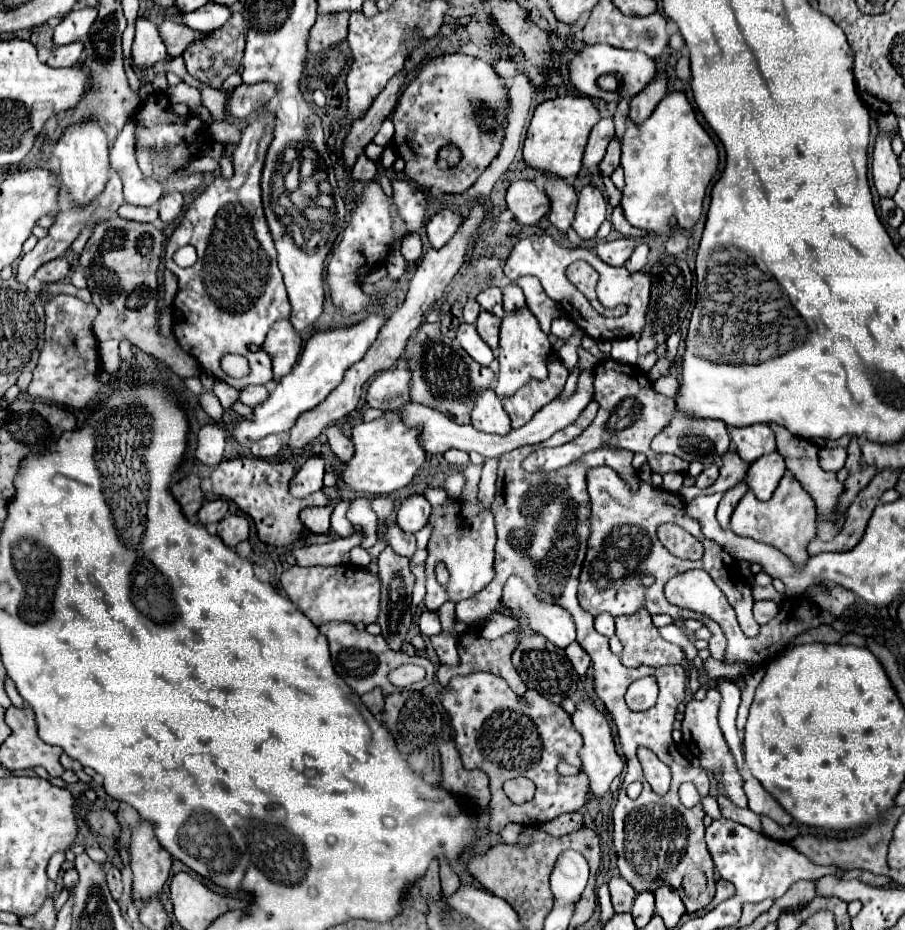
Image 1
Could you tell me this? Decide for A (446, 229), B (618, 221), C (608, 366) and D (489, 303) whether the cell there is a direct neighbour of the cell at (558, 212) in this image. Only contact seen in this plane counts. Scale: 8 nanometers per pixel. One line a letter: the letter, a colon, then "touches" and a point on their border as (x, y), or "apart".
A: apart
B: apart
C: apart
D: apart

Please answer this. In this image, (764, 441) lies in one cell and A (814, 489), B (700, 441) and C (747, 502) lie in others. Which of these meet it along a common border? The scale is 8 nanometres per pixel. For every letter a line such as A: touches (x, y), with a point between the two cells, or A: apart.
A: touches (774, 436)
B: touches (730, 439)
C: apart

